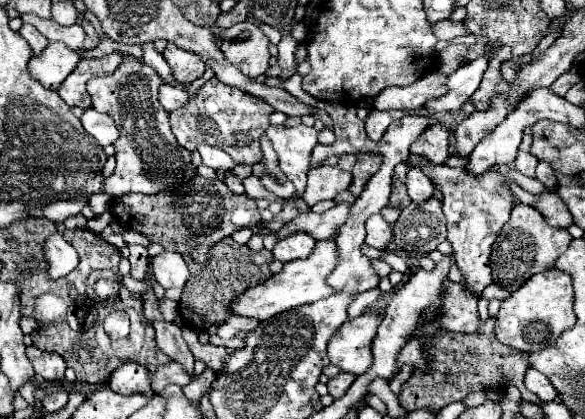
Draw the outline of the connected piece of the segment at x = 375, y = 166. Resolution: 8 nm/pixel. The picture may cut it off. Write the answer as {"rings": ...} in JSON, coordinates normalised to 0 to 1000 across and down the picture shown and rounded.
{"rings":[[[614,368],[614,382],[610,382],[607,401],[600,406],[600,411],[603,411],[603,434],[600,434],[600,444],[597,444],[597,458],[600,458],[607,473],[621,458],[627,430],[648,406],[648,396],[651,396],[648,372],[641,372],[641,368]]]}

